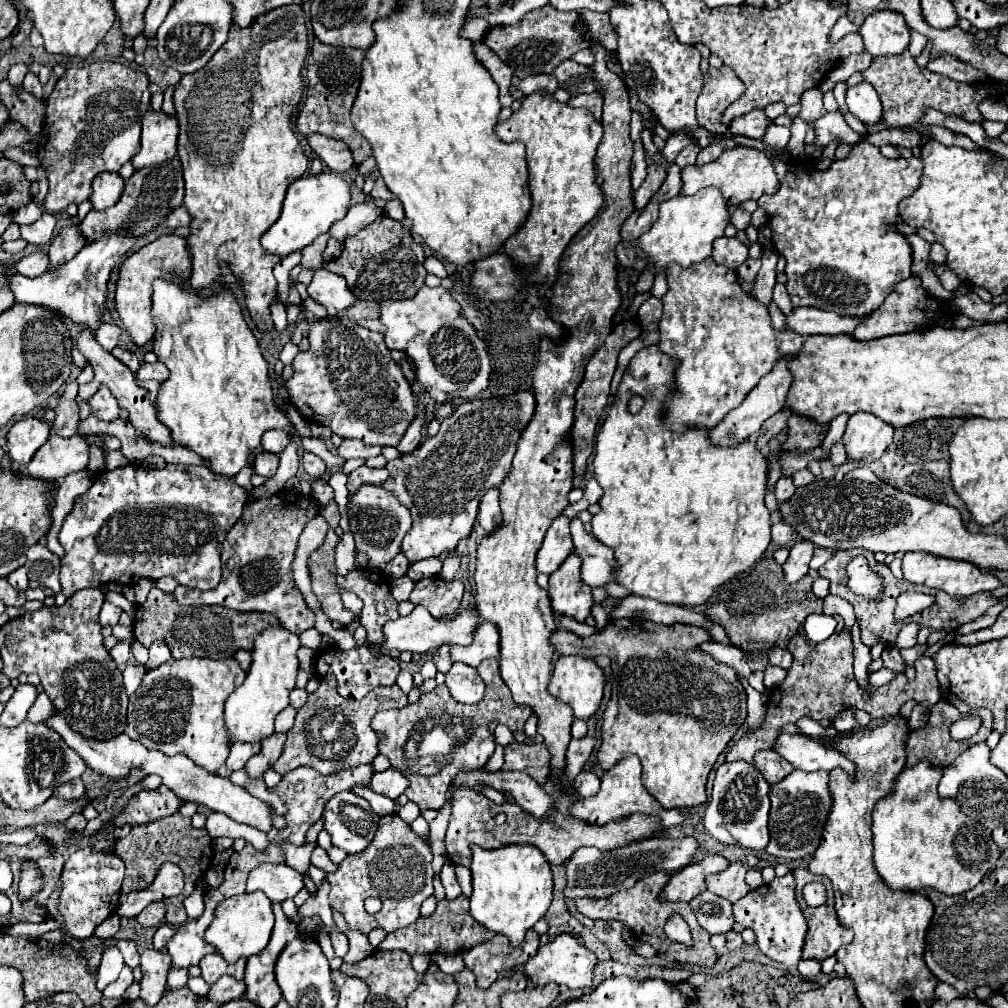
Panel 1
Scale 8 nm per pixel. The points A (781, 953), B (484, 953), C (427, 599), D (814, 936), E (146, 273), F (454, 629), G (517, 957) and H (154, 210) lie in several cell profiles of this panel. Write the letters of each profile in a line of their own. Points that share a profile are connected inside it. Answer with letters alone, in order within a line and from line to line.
A
B G
C
D
E
F
H

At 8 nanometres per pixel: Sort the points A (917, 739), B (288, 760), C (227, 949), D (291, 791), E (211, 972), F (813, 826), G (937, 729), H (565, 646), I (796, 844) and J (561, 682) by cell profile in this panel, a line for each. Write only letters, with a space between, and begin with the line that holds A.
A G
B
C
D
E
F I
H
J

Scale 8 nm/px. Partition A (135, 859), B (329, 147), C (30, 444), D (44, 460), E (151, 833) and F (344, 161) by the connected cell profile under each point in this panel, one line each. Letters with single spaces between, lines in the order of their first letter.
A E
B F
C
D

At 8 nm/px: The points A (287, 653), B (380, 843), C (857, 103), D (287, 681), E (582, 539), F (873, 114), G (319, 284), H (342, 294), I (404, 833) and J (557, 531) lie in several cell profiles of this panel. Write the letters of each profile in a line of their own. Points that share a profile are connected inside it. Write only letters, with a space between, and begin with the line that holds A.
A D
B I
C F
E
G H
J

